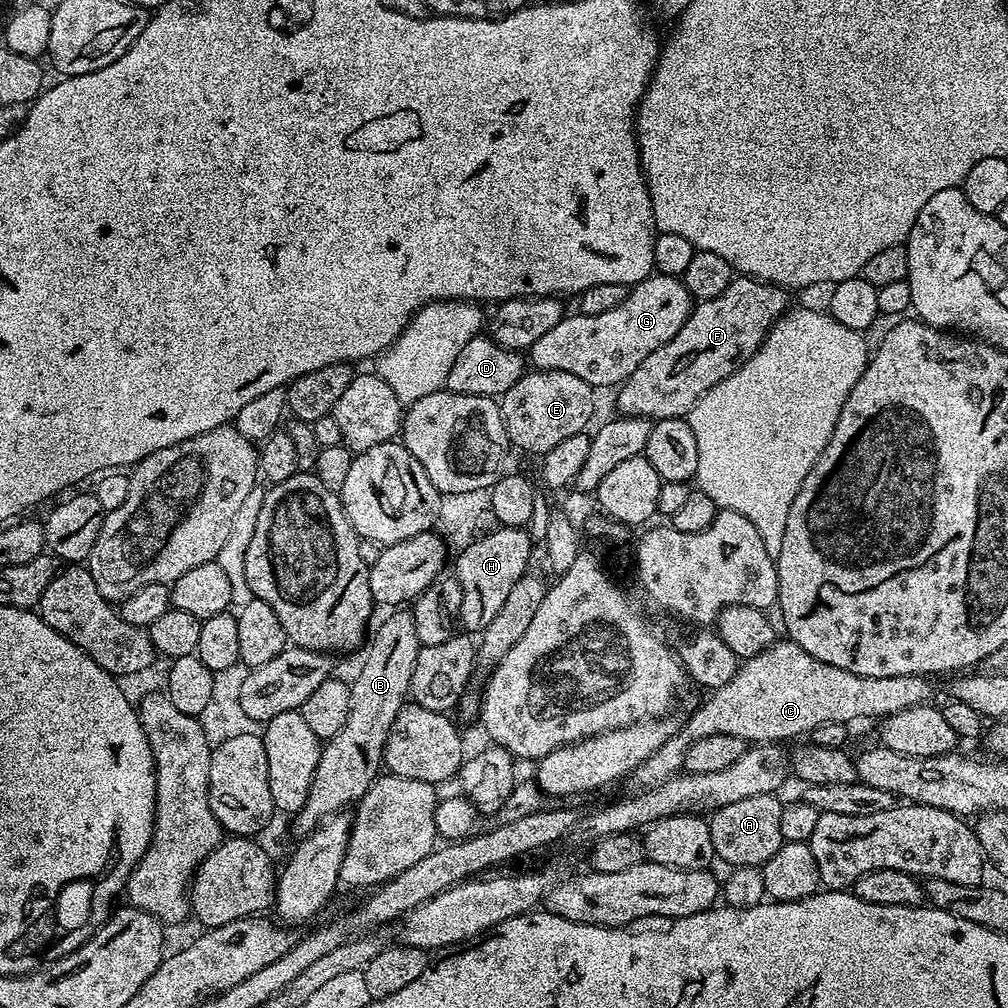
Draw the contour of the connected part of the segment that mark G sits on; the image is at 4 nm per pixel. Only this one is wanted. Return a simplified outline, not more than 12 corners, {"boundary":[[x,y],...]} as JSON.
{"boundary":[[650,275],[593,316],[565,315],[536,370],[619,386],[682,330],[681,277]]}

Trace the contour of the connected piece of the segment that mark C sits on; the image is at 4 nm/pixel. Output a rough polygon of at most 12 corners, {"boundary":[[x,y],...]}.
{"boundary":[[780,638],[630,773],[640,790],[710,734],[757,745],[931,701]]}

